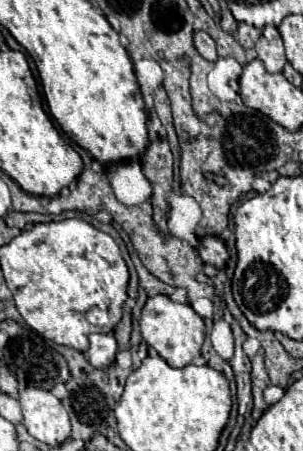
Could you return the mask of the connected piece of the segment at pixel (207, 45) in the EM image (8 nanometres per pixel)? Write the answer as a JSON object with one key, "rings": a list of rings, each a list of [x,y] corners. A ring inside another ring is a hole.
{"rings":[[[195,31],[193,35],[195,41],[195,49],[199,51],[199,55],[207,61],[215,61],[217,59],[217,51],[215,51],[215,41],[205,33],[205,31]]]}

